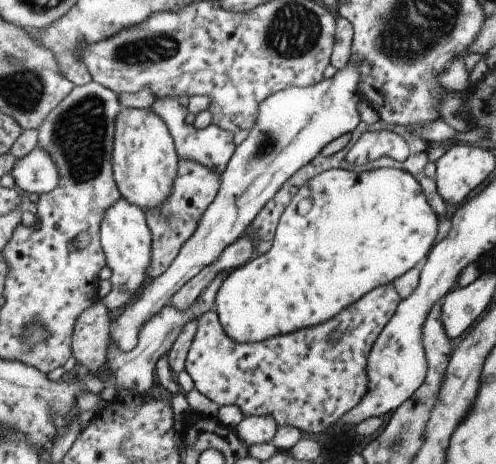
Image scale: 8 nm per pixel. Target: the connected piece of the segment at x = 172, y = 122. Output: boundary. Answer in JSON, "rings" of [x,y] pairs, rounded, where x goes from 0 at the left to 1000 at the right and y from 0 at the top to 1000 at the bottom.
{"rings":[[[347,205],[313,213],[300,235],[337,263],[339,276],[353,302],[359,347],[391,347],[395,353],[425,366],[440,379],[450,375],[460,349],[466,345],[466,336],[474,328],[464,282],[427,267],[405,278],[395,276],[389,267],[375,267],[371,263],[375,233]]]}

